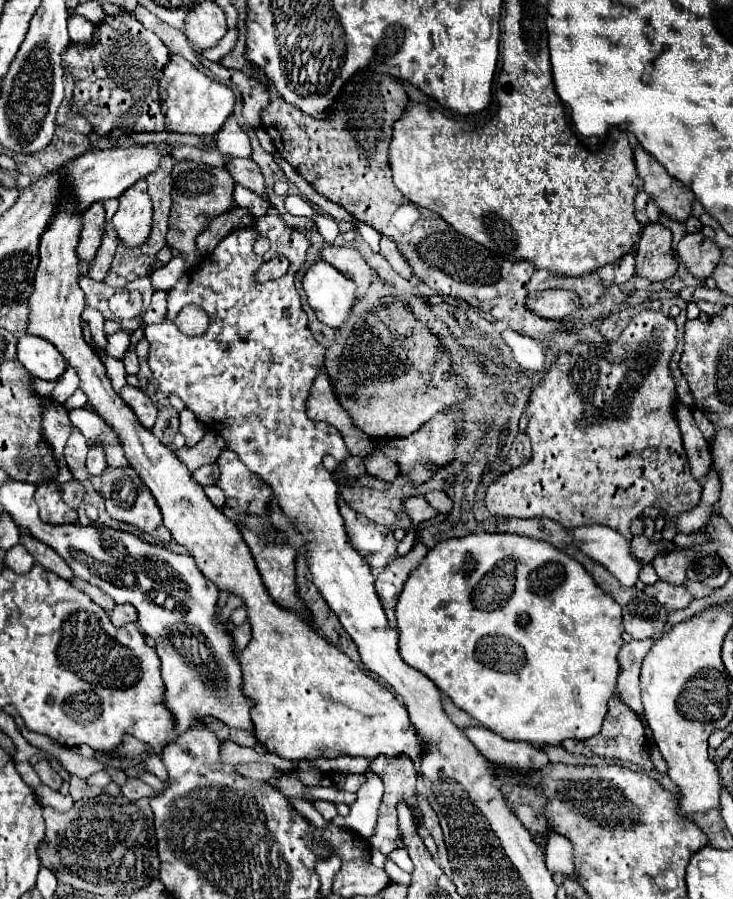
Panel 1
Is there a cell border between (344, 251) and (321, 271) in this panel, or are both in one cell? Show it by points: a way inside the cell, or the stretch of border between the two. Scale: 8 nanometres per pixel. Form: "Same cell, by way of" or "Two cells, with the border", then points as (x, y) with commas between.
Two cells, with the border (322, 258), (327, 263), (333, 265), (335, 269), (344, 273), (345, 277), (355, 282), (358, 300)

